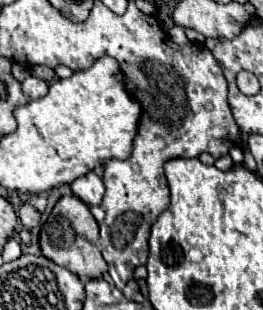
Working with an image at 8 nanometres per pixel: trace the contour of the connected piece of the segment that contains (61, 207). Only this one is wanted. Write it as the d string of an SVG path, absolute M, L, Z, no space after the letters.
M67 195L57 201L47 223L41 227L39 243L41 243L41 253L47 259L55 261L61 267L67 267L81 279L101 279L107 273L107 263L99 249L97 221L91 215L89 207L75 195Z

